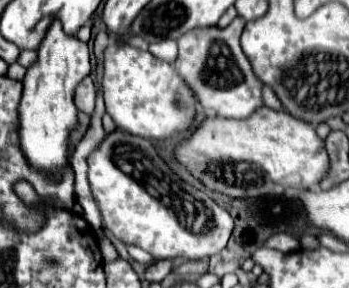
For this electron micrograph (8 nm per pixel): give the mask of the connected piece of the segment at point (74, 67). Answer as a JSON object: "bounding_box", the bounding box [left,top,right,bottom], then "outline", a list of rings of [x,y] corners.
{"bounding_box":[20,20,90,180],"outline":[[[54,20],[38,46],[38,58],[24,76],[24,94],[20,102],[20,146],[30,166],[50,172],[60,180],[60,170],[68,166],[70,132],[76,128],[78,108],[74,104],[74,88],[82,76],[90,74],[88,44],[76,36],[66,36],[62,24]]]}

